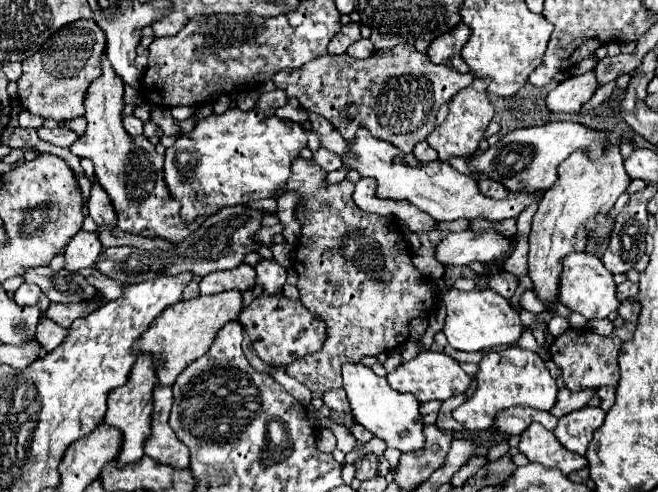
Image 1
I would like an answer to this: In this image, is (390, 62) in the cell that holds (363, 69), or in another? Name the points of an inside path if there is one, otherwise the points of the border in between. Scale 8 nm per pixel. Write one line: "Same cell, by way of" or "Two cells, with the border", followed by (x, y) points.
Same cell, by way of (378, 70)

